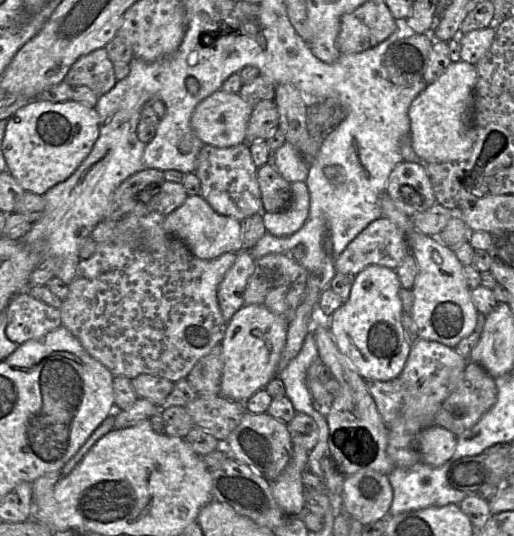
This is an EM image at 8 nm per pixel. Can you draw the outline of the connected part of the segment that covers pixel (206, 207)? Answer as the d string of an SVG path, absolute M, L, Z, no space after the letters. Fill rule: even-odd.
M196 194L188 195L180 207L168 214L163 227L168 234L184 241L196 257L208 260L226 252L237 253L245 249L242 242L242 222L239 218L218 212L201 194Z

